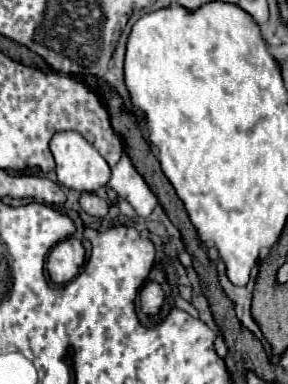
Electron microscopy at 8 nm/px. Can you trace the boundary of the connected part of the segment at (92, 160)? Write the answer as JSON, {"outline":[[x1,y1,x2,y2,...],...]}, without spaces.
{"outline":[[57,132,51,140,51,152,57,162,57,180,65,188,97,192,107,186,109,164,79,132]]}

